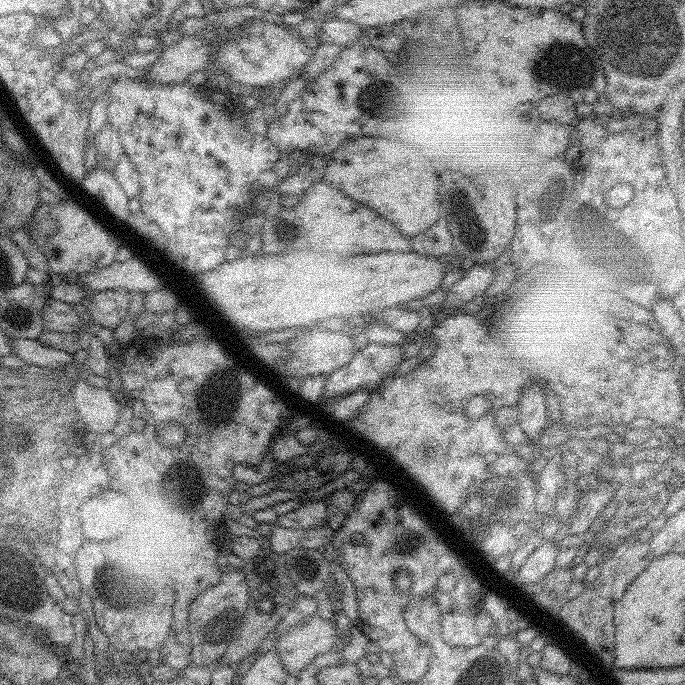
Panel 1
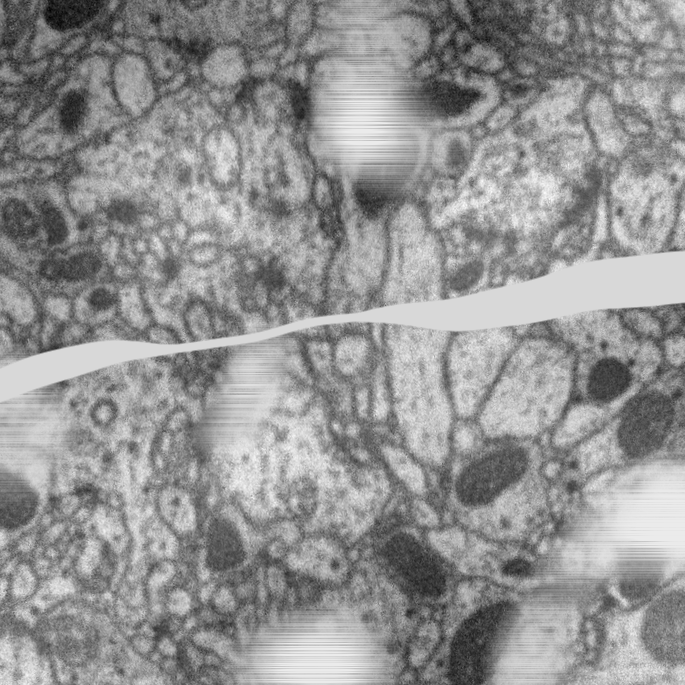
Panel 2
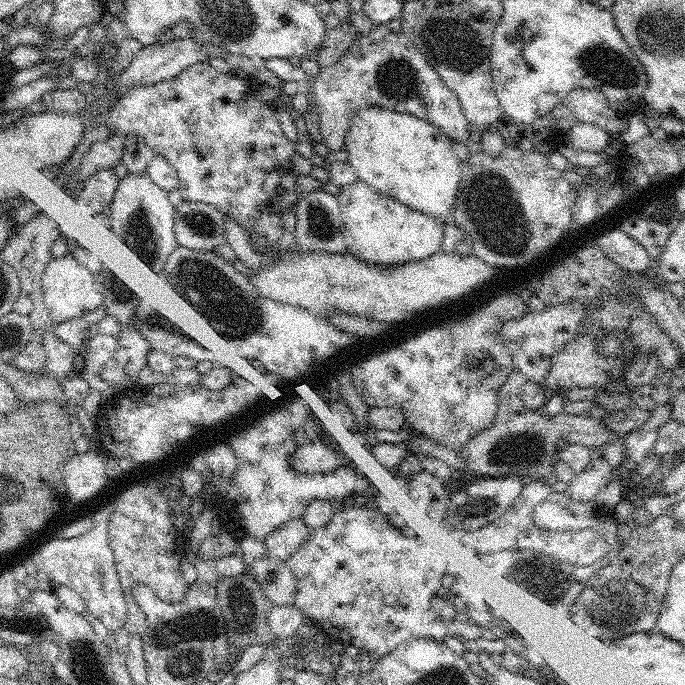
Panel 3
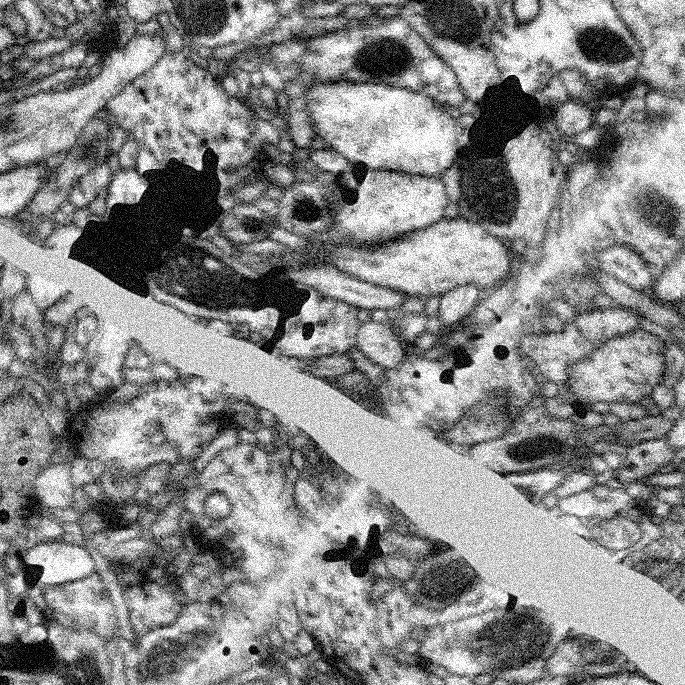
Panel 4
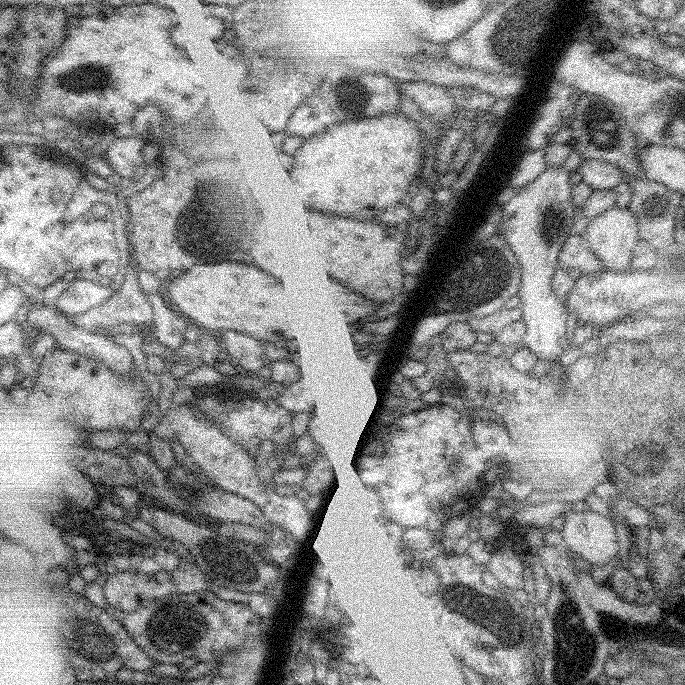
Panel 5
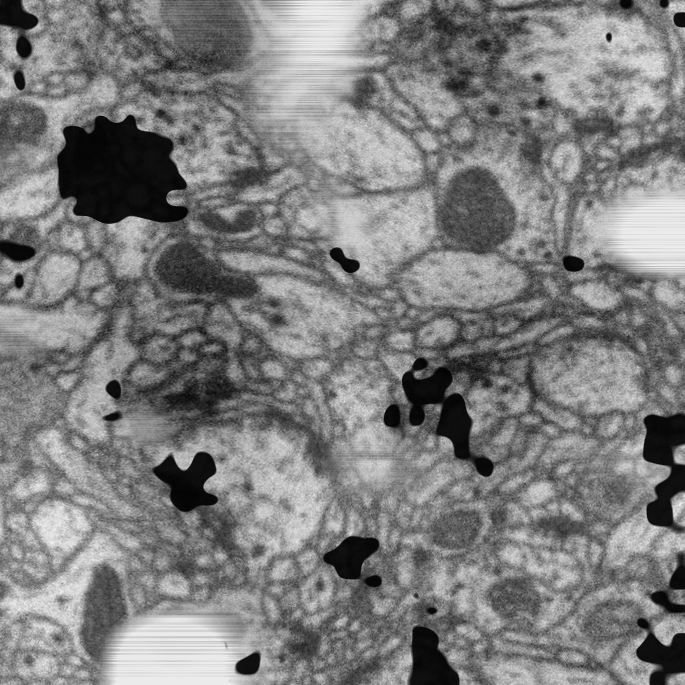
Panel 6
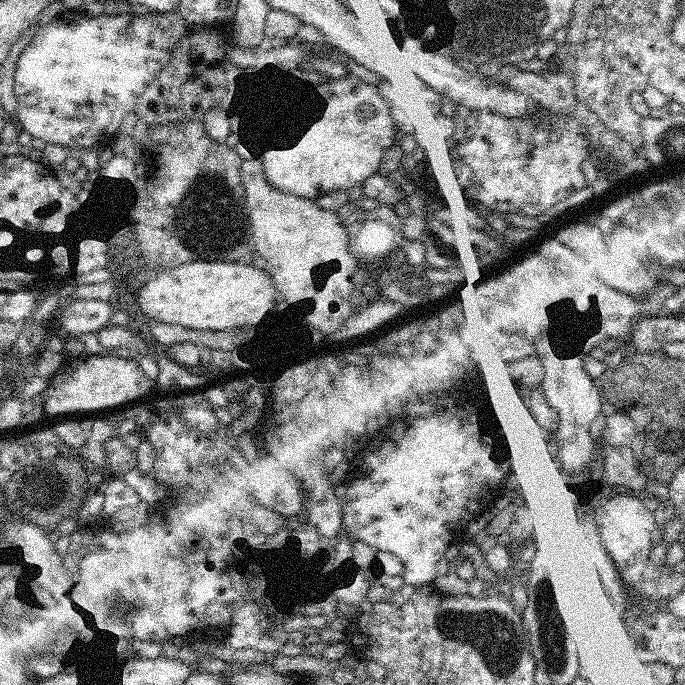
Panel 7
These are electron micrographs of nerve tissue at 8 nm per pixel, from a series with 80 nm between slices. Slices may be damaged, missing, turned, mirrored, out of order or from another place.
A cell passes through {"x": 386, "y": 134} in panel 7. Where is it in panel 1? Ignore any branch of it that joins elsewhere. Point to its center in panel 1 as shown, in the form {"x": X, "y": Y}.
{"x": 393, "y": 178}

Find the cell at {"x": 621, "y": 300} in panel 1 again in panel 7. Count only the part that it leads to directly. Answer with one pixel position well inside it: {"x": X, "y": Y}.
{"x": 84, "y": 316}

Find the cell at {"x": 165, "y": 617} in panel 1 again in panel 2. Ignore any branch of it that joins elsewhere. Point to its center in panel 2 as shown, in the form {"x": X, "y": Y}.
{"x": 83, "y": 108}

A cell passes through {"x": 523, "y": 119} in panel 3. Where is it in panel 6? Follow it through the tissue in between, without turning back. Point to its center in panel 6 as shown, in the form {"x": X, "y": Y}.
{"x": 611, "y": 69}

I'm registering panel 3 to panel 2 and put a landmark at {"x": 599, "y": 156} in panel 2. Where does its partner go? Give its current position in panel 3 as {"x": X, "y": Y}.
{"x": 214, "y": 63}

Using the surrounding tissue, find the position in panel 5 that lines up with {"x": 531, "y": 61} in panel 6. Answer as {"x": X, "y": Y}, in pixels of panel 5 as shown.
{"x": 164, "y": 65}

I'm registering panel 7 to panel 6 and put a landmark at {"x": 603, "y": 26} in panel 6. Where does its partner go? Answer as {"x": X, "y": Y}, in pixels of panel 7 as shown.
{"x": 89, "y": 35}

